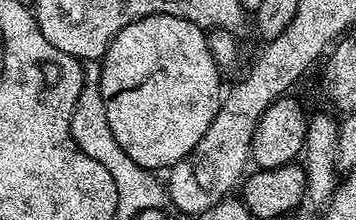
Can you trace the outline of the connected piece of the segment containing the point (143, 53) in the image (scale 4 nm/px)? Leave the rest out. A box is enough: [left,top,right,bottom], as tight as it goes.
[100,16,220,170]

